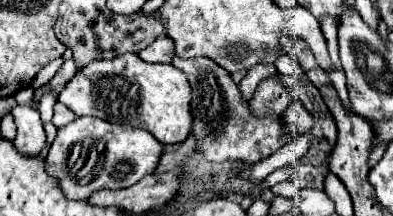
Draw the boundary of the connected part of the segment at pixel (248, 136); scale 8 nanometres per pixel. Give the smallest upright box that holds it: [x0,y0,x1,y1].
[173,57,291,165]

